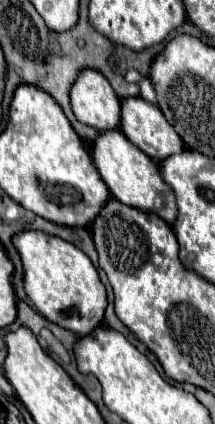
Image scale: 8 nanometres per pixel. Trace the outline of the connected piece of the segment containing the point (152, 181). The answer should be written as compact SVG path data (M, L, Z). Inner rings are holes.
M109 130L99 134L99 138L93 144L93 162L101 178L109 186L113 198L119 198L119 202L143 212L149 212L149 210L157 212L167 224L175 222L177 204L175 204L171 186L163 182L159 166L151 158L147 158L147 154L143 154L135 144L131 144L121 130ZM153 200L155 200L155 206L153 206Z

